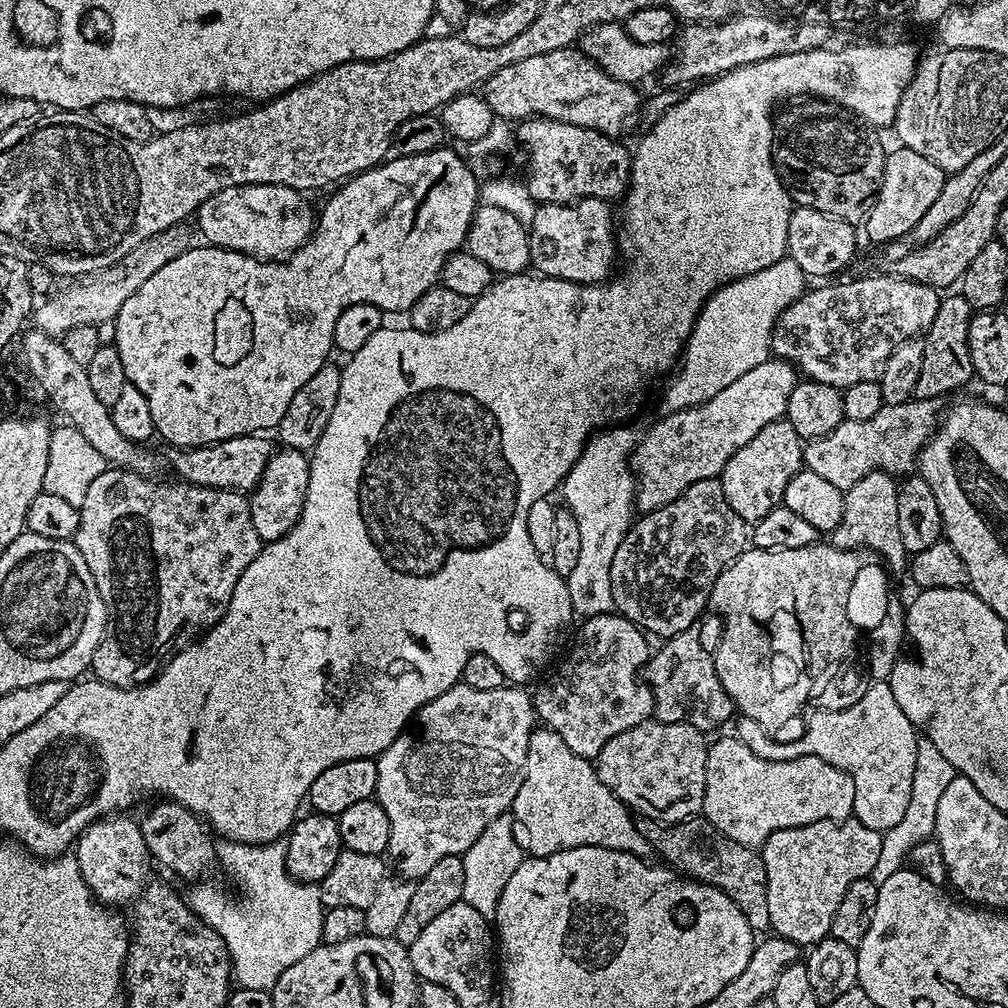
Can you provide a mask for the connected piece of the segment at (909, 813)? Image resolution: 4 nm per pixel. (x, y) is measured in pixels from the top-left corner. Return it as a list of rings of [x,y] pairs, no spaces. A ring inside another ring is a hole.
[[[924,738],[917,743],[914,782],[910,785],[910,803],[906,806],[905,816],[889,832],[883,833],[882,854],[878,854],[878,866],[874,866],[871,874],[871,879],[875,880],[877,885],[886,882],[886,878],[890,878],[890,874],[894,874],[899,868],[905,867],[911,849],[935,833],[938,801],[942,799],[946,786],[950,786],[956,775],[958,775],[956,768],[950,766],[950,761],[940,753],[938,746],[934,746],[934,742]]]

